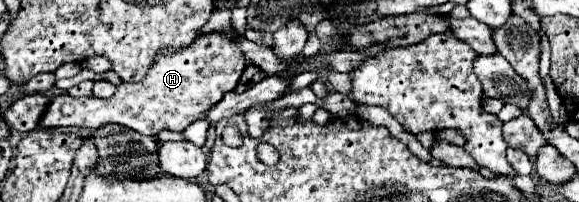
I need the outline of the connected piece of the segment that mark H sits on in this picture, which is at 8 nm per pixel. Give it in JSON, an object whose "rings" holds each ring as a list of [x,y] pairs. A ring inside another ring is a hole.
{"rings":[[[238,31],[232,33],[206,33],[192,41],[190,47],[182,49],[164,49],[156,55],[148,75],[140,83],[120,83],[116,87],[116,93],[110,99],[98,99],[98,97],[70,97],[70,95],[58,95],[52,99],[50,107],[46,109],[46,115],[42,115],[40,127],[84,127],[84,129],[100,129],[108,123],[124,125],[128,129],[134,129],[142,135],[158,135],[164,129],[182,133],[190,123],[204,119],[206,113],[224,97],[224,93],[234,91],[242,71],[246,69],[246,59],[240,47],[234,45],[234,39],[240,39],[242,35]]]}

